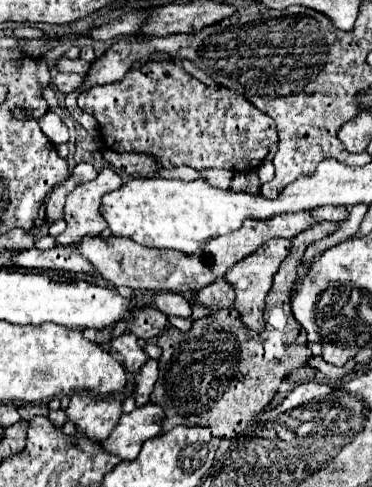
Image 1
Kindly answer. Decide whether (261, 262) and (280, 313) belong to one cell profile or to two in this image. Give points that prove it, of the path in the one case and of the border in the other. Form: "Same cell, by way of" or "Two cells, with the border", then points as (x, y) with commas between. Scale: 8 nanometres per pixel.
Two cells, with the border (261, 333), (265, 325), (263, 312), (266, 306), (267, 294), (273, 285), (275, 274), (279, 271), (280, 265), (288, 255)

